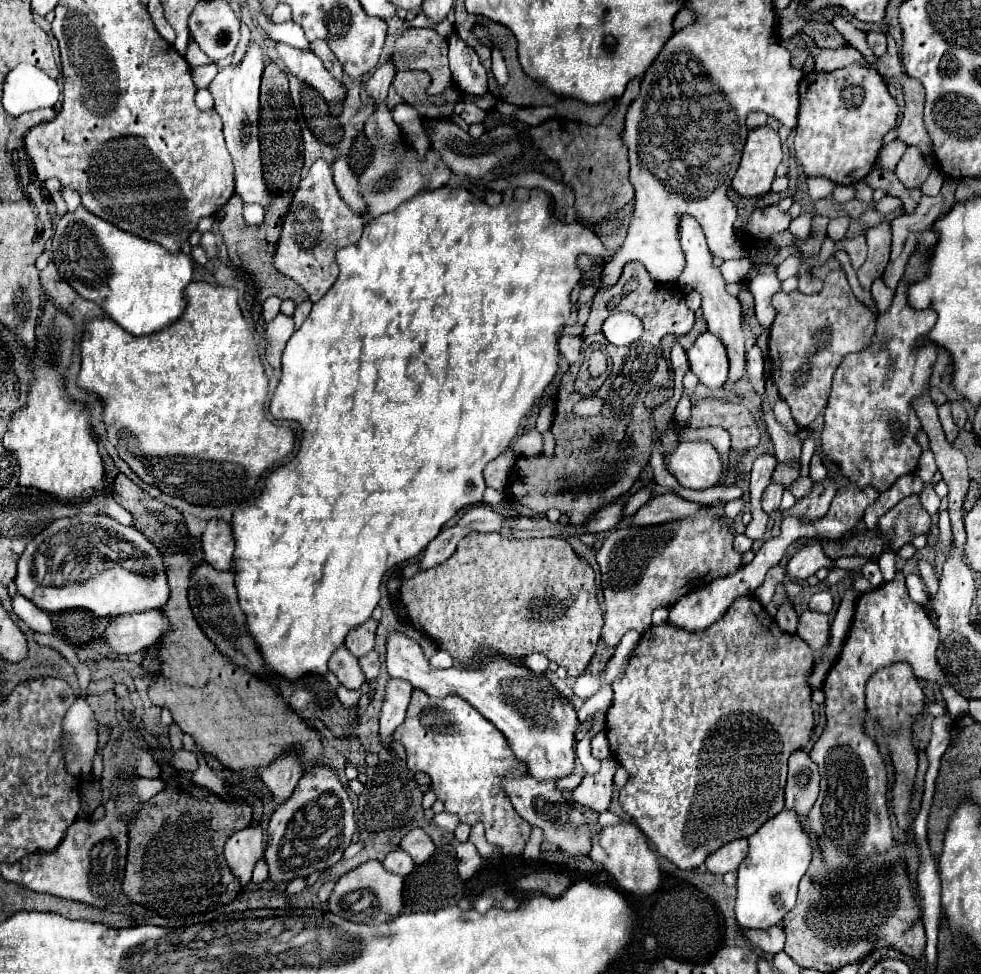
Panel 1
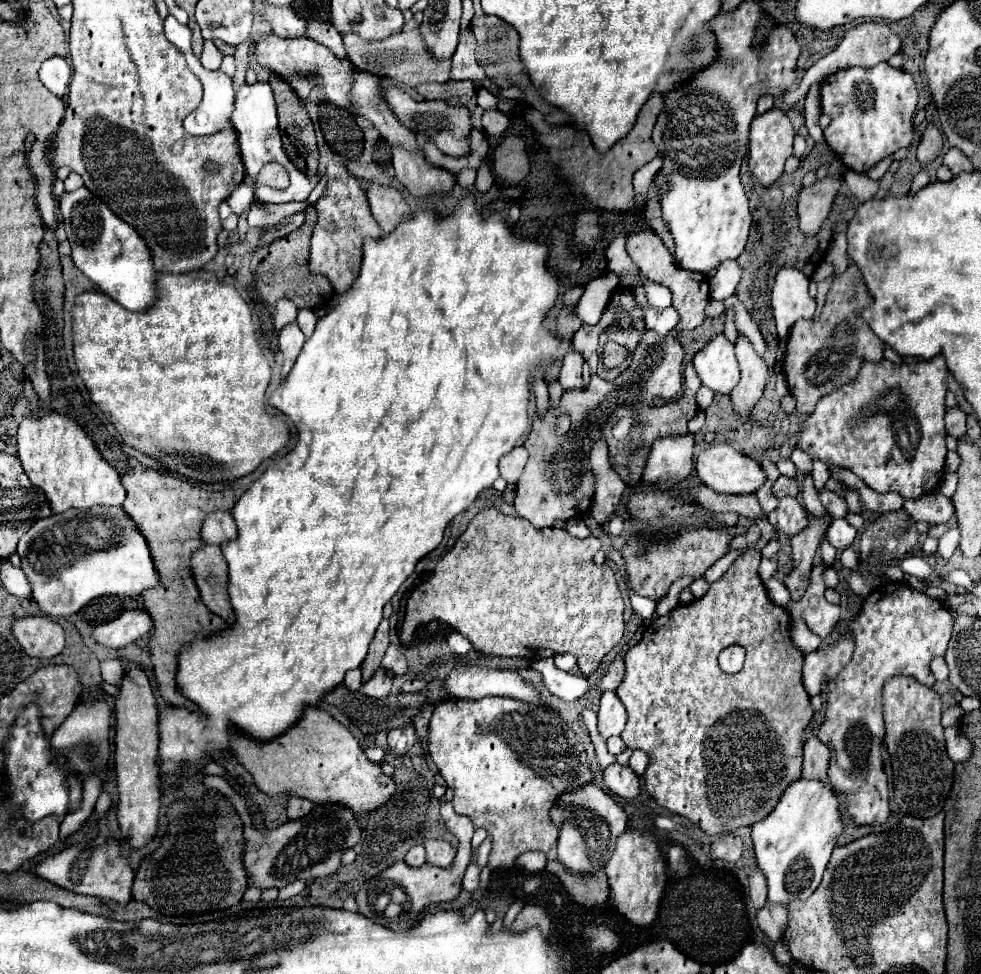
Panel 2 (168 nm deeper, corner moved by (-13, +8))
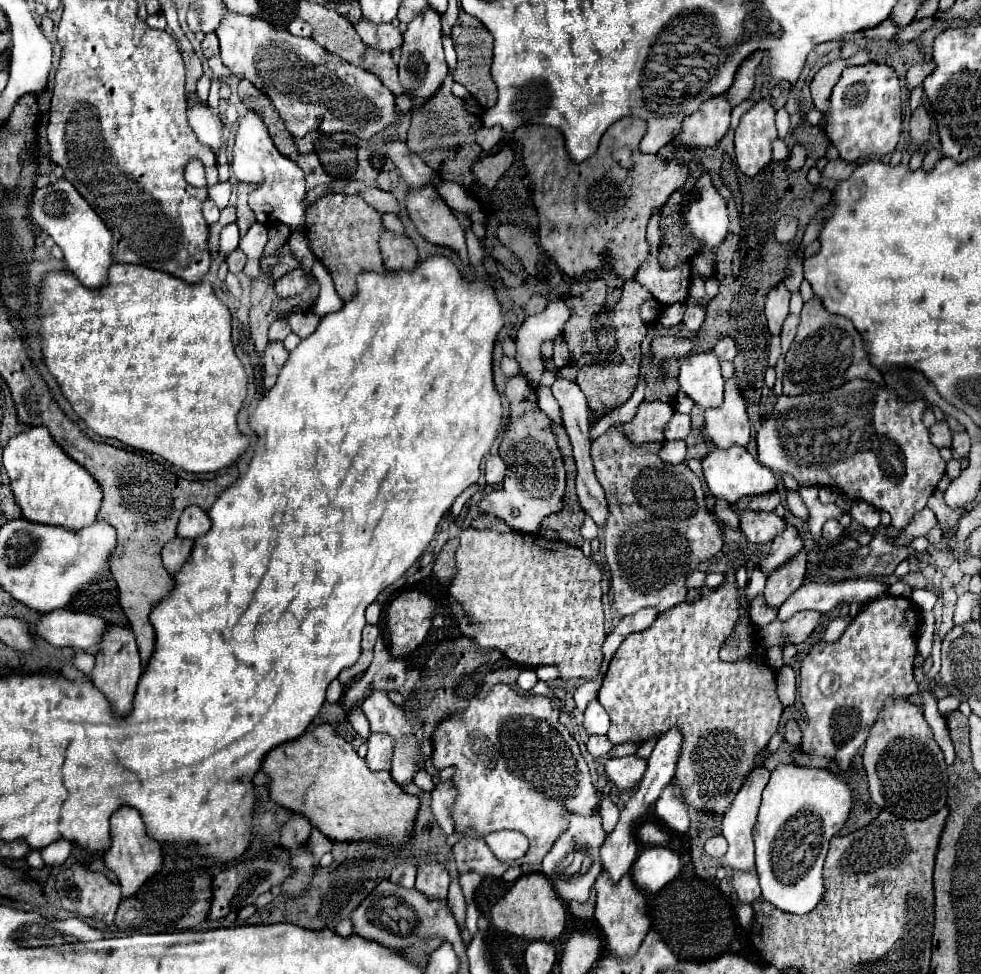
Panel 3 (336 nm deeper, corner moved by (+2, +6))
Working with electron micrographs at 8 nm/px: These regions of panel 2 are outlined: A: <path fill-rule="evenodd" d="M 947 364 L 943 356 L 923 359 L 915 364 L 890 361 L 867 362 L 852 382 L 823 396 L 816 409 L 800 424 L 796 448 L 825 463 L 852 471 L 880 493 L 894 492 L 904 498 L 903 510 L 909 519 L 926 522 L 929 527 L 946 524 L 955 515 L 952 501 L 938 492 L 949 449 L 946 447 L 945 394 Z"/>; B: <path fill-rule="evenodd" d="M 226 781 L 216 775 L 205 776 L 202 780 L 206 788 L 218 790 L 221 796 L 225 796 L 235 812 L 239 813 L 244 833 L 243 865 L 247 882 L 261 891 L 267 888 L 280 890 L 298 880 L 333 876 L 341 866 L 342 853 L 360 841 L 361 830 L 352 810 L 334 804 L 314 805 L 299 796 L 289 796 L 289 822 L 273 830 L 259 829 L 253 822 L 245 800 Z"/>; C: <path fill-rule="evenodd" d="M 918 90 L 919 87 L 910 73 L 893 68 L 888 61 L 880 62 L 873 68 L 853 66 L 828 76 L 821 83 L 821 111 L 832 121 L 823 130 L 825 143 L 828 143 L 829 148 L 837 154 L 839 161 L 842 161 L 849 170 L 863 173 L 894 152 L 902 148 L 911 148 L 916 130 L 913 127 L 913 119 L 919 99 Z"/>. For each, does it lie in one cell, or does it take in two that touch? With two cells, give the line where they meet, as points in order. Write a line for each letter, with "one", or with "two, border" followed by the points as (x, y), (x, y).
A: two, border (937, 491), (934, 490), (927, 493), (920, 499), (908, 499), (905, 501)
B: two, border (314, 805), (302, 818), (289, 820)
C: one

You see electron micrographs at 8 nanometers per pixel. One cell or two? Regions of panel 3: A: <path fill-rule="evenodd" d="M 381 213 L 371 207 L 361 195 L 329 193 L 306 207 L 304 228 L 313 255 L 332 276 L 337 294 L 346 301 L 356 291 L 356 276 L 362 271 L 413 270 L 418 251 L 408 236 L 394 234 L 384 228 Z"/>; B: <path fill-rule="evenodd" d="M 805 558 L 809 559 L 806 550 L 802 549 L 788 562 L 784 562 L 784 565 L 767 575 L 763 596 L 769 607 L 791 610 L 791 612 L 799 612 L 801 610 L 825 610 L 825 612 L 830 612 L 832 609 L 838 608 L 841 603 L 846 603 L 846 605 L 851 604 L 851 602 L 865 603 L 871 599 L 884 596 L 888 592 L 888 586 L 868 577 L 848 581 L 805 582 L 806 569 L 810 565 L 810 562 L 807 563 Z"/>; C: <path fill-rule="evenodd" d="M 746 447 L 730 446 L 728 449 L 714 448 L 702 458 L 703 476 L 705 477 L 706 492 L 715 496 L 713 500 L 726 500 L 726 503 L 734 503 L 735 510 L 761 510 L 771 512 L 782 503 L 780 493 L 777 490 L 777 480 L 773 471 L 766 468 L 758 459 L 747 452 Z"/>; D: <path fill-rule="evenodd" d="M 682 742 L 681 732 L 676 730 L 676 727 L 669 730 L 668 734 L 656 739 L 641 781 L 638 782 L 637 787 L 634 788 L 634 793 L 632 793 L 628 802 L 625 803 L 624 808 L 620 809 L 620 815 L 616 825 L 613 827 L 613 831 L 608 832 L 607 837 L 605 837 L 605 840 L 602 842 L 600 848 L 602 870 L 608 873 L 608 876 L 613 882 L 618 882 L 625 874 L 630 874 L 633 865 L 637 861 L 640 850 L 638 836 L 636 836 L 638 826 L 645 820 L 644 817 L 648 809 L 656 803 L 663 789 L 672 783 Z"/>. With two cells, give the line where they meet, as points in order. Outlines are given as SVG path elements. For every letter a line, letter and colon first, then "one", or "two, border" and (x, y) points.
A: two, border (384, 228), (380, 232), (377, 244), (383, 265), (386, 268)
B: two, border (805, 582), (792, 594), (780, 607)
C: two, border (776, 489), (770, 492), (743, 496), (735, 504)
D: one

